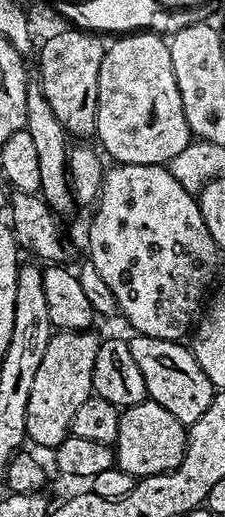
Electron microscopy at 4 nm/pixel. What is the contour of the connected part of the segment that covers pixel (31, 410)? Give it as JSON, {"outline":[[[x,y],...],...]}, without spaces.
{"outline":[[[93,330],[58,331],[48,341],[48,349],[40,361],[32,393],[28,396],[26,433],[29,442],[42,447],[59,447],[70,434],[70,422],[76,409],[88,401],[93,392],[92,369],[96,365],[96,353],[100,342]]]}

